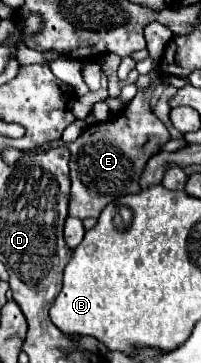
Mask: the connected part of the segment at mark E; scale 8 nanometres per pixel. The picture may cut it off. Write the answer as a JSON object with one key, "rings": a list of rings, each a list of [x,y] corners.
{"rings":[[[150,91],[142,93],[132,99],[130,107],[126,107],[122,113],[114,117],[114,121],[98,123],[86,127],[80,137],[70,143],[70,181],[72,181],[72,193],[70,193],[70,215],[78,219],[86,217],[98,217],[102,209],[112,203],[116,197],[138,193],[140,191],[140,175],[146,165],[146,159],[150,159],[154,153],[160,153],[162,145],[170,141],[170,133],[166,125],[152,113],[150,109]]]}

